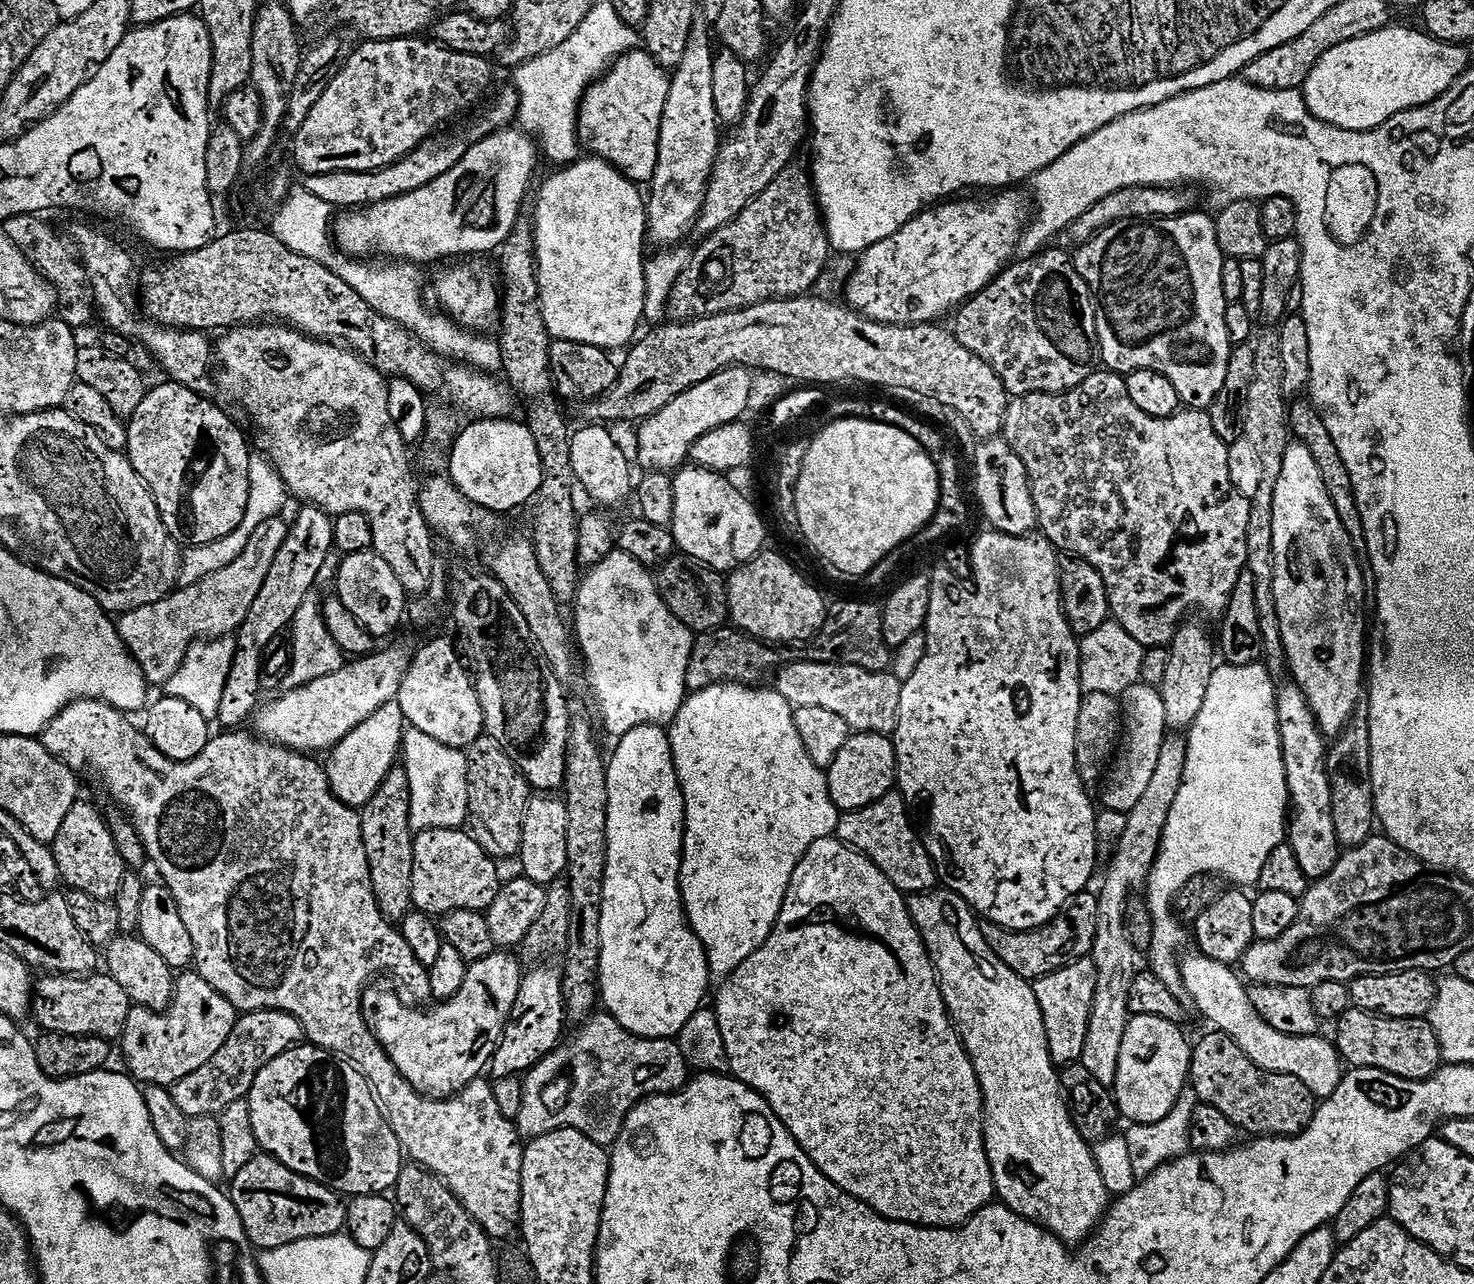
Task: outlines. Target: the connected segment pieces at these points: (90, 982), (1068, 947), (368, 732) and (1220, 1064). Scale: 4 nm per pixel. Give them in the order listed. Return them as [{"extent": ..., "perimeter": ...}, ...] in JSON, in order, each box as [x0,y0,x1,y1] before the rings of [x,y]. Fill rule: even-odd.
[{"extent":[31,974,130,1037],"perimeter":[[[44,974],[35,981],[31,992],[31,1015],[41,1024],[44,1032],[61,1032],[64,1036],[119,1037],[126,1026],[130,1003],[125,990],[109,974]]]},{"extent":[983,892,1100,982],"perimeter":[[[1084,892],[1073,897],[1073,900],[1069,901],[1069,904],[1064,906],[1048,924],[1027,933],[1004,929],[991,922],[985,923],[983,930],[986,944],[1019,977],[1029,982],[1048,976],[1075,959],[1083,959],[1093,951],[1100,918],[1099,897],[1095,893],[1090,893]],[[994,938],[998,938],[998,942],[993,942]]]},{"extent":[326,699,406,810],"perimeter":[[[394,699],[376,710],[333,748],[326,763],[326,775],[329,788],[343,804],[357,810],[371,804],[385,777],[395,767],[394,758],[399,755],[405,731],[406,721],[401,704],[399,699]]]},{"extent":[1190,1030,1301,1136],"perimeter":[[[1215,1030],[1209,1031],[1209,1036],[1201,1042],[1200,1045],[1195,1045],[1192,1048],[1192,1066],[1190,1069],[1190,1084],[1191,1087],[1196,1087],[1196,1092],[1205,1100],[1209,1109],[1220,1112],[1221,1115],[1225,1116],[1230,1123],[1236,1125],[1237,1129],[1245,1130],[1248,1132],[1256,1132],[1252,1134],[1271,1134],[1273,1136],[1282,1136],[1291,1133],[1294,1129],[1294,1097],[1298,1094],[1298,1089],[1301,1087],[1297,1081],[1293,1080],[1291,1076],[1279,1076],[1273,1072],[1267,1072],[1262,1070],[1258,1066],[1254,1066],[1254,1062],[1250,1062],[1250,1058],[1246,1058],[1246,1054],[1243,1050],[1235,1044],[1229,1036],[1225,1036],[1224,1033]]]}]

